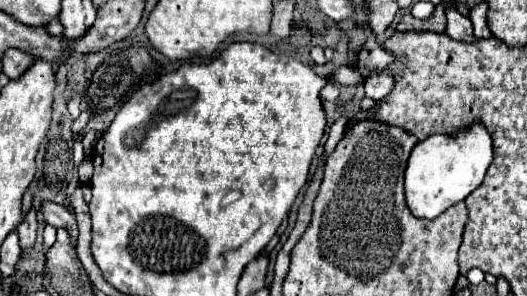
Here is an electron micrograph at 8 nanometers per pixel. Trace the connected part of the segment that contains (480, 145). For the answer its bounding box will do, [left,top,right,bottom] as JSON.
[406,120,492,220]

